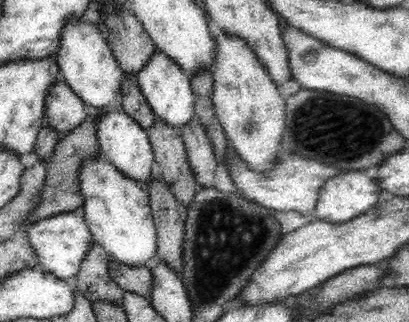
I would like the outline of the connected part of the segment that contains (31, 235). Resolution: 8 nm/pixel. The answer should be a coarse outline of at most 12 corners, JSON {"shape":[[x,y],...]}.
{"shape":[[84,215],[31,224],[38,268],[75,281],[93,242]]}

